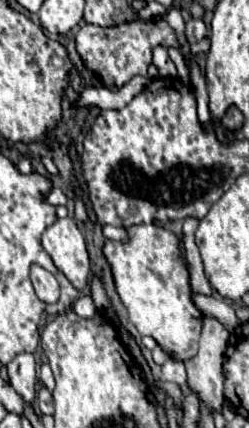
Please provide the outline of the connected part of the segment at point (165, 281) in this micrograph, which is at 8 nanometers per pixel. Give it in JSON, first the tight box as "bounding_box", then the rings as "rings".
{"bounding_box":[104,225,202,359],"rings":[[[156,225],[128,227],[128,235],[128,243],[108,241],[104,255],[112,265],[116,291],[128,309],[130,321],[140,335],[154,337],[172,359],[192,359],[198,351],[202,313],[192,301],[188,265],[182,257],[180,239],[172,231]]]}

